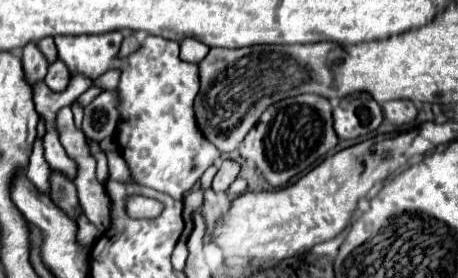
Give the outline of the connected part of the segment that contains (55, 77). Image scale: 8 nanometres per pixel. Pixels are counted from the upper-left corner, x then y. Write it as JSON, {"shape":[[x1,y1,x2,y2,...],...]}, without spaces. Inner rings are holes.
{"shape":[[56,58,56,60,48,66,48,74,46,74,44,82,50,86,52,92,62,92,62,90,66,90,68,80,70,80,68,68,64,66,64,62,60,62,60,58]]}

